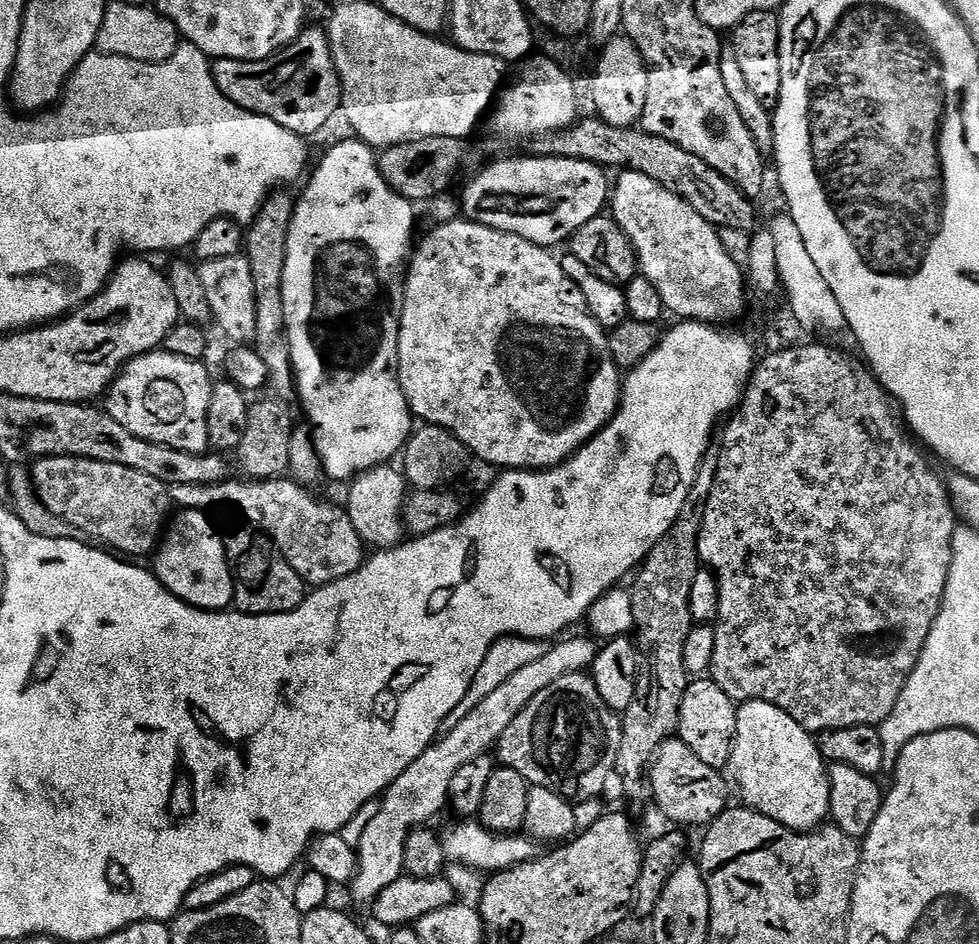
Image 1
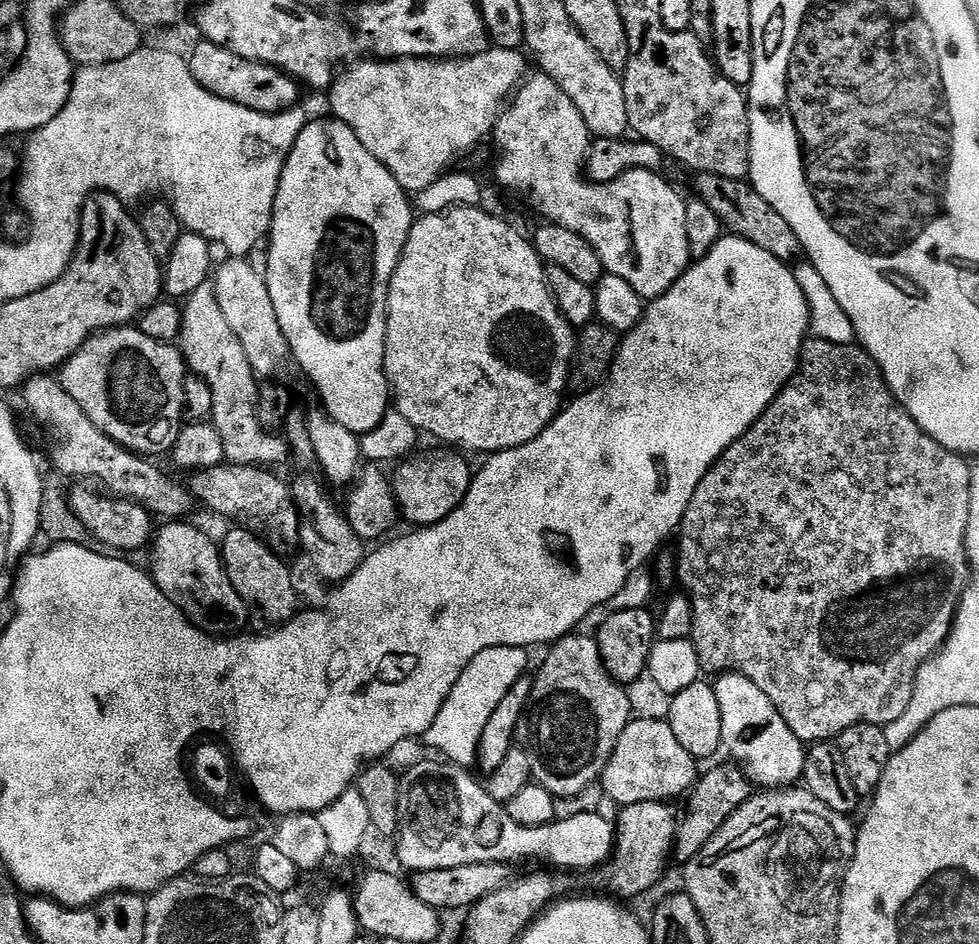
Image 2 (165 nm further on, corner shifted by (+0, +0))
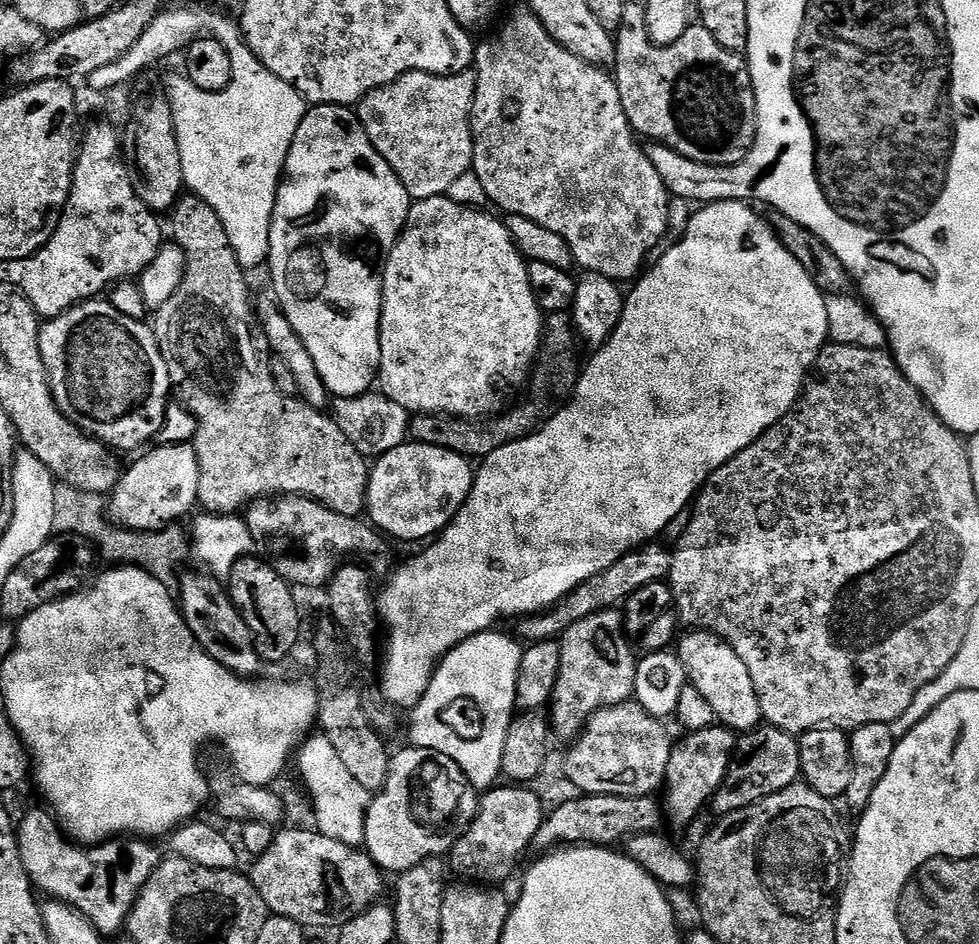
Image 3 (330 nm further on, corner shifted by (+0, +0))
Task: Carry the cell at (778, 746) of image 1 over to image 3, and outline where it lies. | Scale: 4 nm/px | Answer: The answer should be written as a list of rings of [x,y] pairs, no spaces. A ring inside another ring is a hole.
[[[689,631],[678,640],[680,664],[684,667],[687,683],[698,690],[710,702],[717,721],[737,734],[751,732],[761,723],[758,698],[754,694],[754,682],[750,670],[742,663],[742,658],[724,640],[719,640],[711,632]]]

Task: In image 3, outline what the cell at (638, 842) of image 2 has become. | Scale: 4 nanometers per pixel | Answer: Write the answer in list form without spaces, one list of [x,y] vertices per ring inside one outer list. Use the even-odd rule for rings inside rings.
[[[713,726],[706,730],[689,732],[672,745],[670,762],[662,785],[662,807],[667,823],[676,828],[688,828],[696,815],[712,803],[712,795],[719,790],[726,778],[726,770],[736,755],[737,733],[731,728]]]

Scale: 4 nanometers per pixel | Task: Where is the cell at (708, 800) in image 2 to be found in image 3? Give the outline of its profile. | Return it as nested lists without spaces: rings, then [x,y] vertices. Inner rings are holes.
[[[757,726],[751,732],[745,732],[737,739],[736,755],[732,765],[726,770],[726,778],[722,786],[712,795],[711,811],[716,811],[717,817],[729,816],[746,806],[754,806],[770,794],[778,794],[778,790],[786,790],[786,786],[797,783],[800,774],[800,742],[791,732],[783,732],[771,726]]]

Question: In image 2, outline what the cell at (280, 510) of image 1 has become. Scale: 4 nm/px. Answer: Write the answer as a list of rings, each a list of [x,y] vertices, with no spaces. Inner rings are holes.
[[[41,374],[34,376],[22,385],[24,392],[24,404],[28,407],[28,412],[44,427],[44,432],[48,435],[48,444],[52,447],[52,465],[55,471],[59,472],[61,477],[81,476],[81,481],[95,482],[107,495],[113,498],[126,500],[134,504],[143,504],[147,512],[152,513],[153,517],[159,518],[164,522],[180,522],[189,517],[194,510],[194,497],[183,483],[180,484],[172,476],[167,476],[162,469],[151,459],[143,455],[131,452],[130,449],[122,447],[118,442],[114,442],[86,414],[82,414],[82,406],[66,394],[66,390],[60,385],[59,379],[52,374]]]

